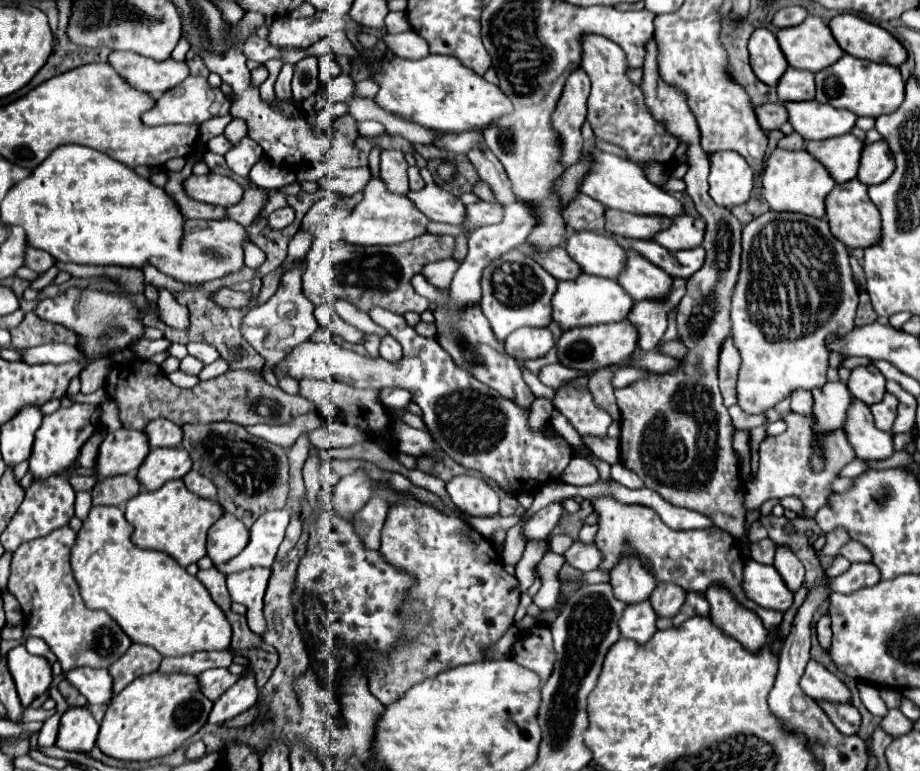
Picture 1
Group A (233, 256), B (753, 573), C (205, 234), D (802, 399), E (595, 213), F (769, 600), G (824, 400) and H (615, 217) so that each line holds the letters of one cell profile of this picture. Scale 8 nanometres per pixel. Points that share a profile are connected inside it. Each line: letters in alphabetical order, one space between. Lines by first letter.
A C
B F
D
E
G
H

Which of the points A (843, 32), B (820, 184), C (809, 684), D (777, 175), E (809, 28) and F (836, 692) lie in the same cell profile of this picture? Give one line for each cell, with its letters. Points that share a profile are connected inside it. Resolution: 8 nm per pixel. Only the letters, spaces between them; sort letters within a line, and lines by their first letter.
A
B D
C F
E

